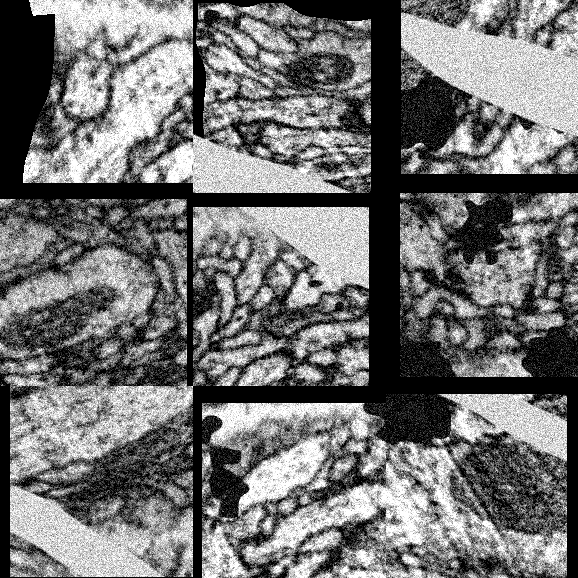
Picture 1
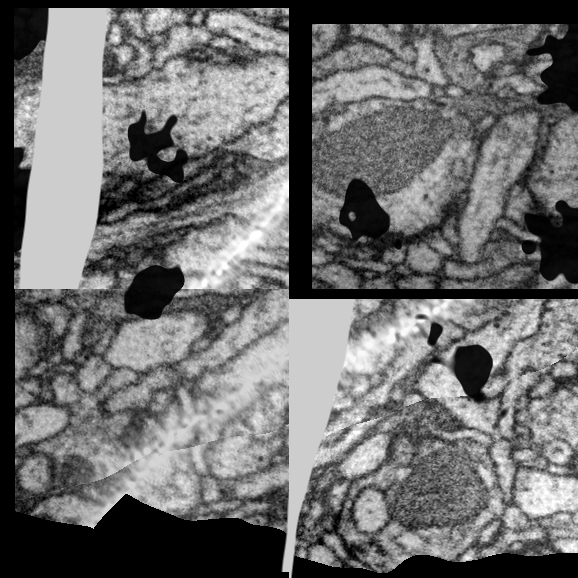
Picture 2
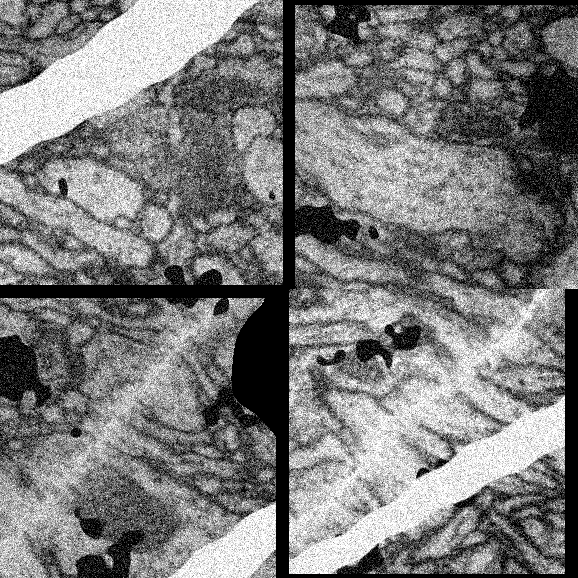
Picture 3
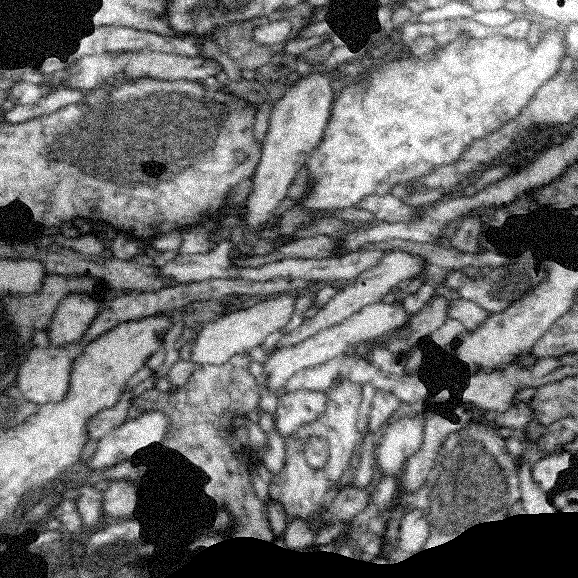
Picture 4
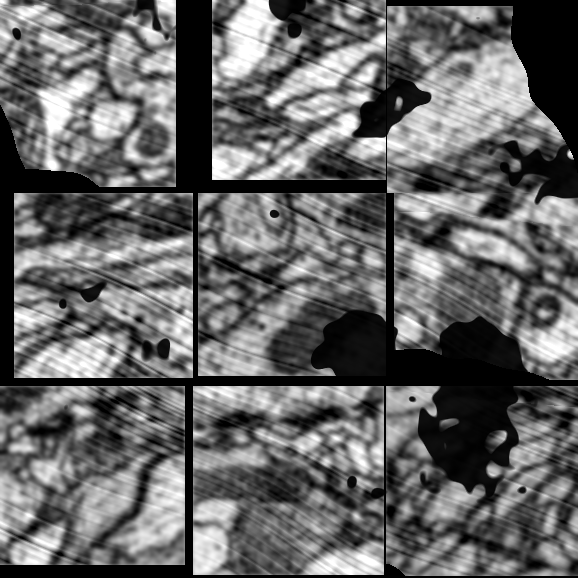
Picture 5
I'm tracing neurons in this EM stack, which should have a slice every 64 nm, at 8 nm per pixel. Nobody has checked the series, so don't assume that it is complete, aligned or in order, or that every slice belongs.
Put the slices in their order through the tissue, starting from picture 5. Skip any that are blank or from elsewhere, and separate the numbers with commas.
5, 3, 2, 4, 1

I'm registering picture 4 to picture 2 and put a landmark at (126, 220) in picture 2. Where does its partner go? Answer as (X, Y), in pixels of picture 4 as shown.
(437, 202)

